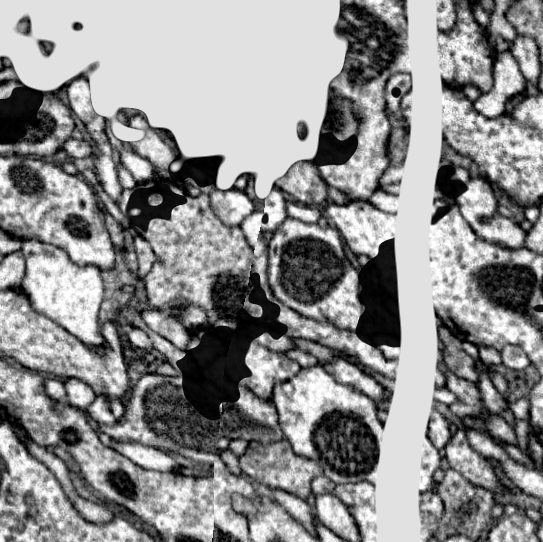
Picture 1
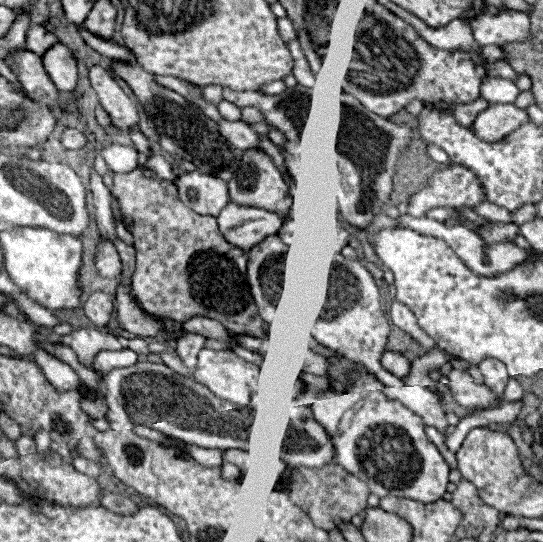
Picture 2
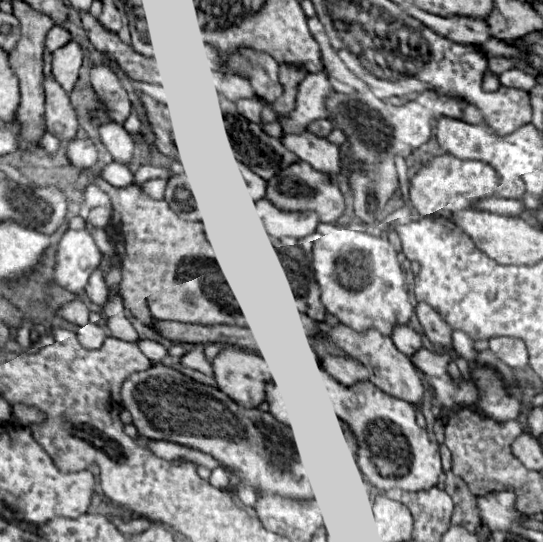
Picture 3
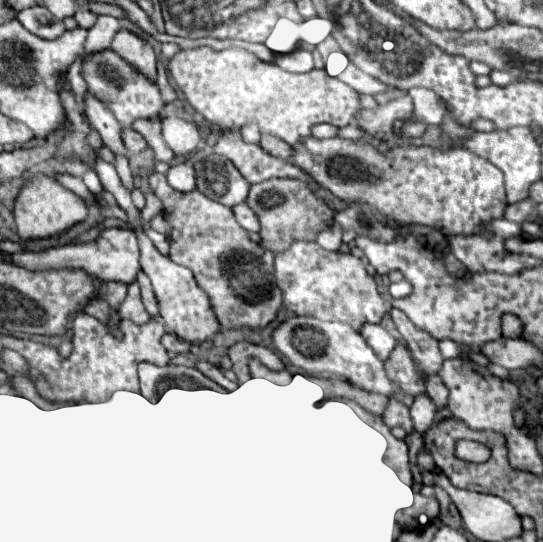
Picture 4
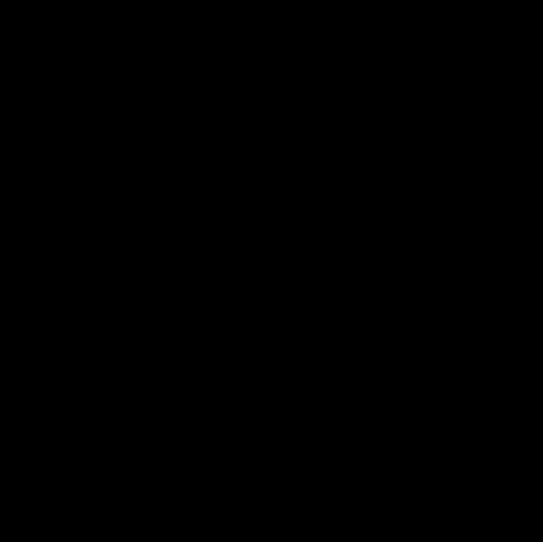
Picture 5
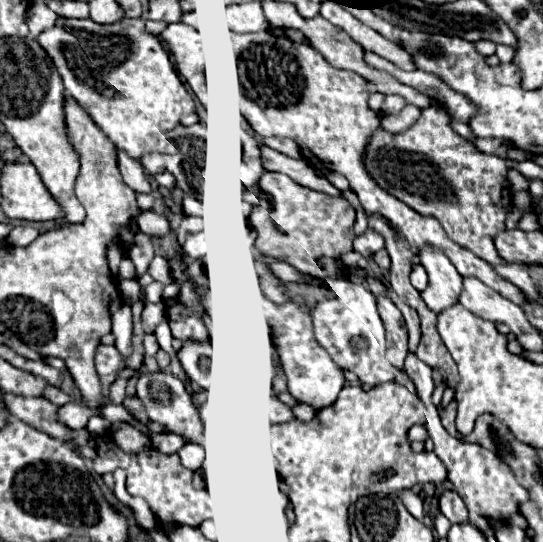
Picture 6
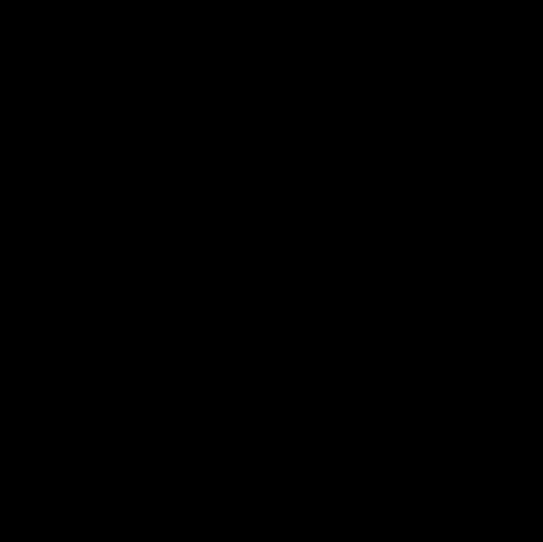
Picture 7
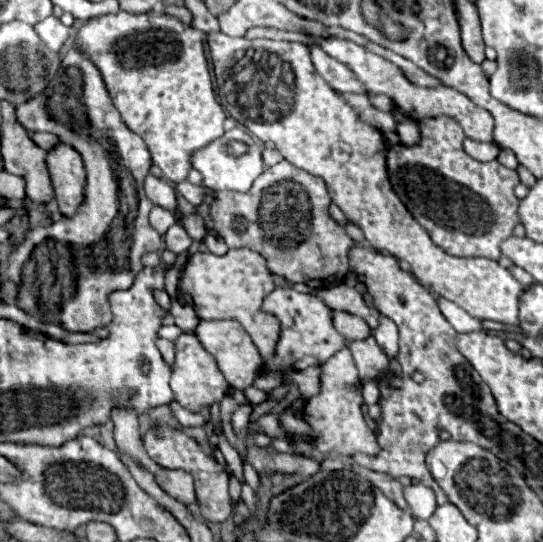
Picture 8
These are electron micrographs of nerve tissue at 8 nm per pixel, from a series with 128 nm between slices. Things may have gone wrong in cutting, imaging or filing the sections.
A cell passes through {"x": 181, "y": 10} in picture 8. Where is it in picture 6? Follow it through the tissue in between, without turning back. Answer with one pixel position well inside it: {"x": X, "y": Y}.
{"x": 130, "y": 2}

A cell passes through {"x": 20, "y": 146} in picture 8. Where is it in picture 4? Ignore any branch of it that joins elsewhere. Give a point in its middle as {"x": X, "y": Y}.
{"x": 45, "y": 209}

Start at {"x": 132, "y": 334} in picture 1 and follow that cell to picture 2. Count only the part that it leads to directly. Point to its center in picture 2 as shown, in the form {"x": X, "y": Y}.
{"x": 131, "y": 319}

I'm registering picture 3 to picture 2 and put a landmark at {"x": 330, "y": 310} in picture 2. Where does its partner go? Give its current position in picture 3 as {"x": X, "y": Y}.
{"x": 354, "y": 292}

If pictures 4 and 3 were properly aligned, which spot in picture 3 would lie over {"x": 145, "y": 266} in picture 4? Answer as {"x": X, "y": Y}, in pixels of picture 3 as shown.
{"x": 102, "y": 281}

